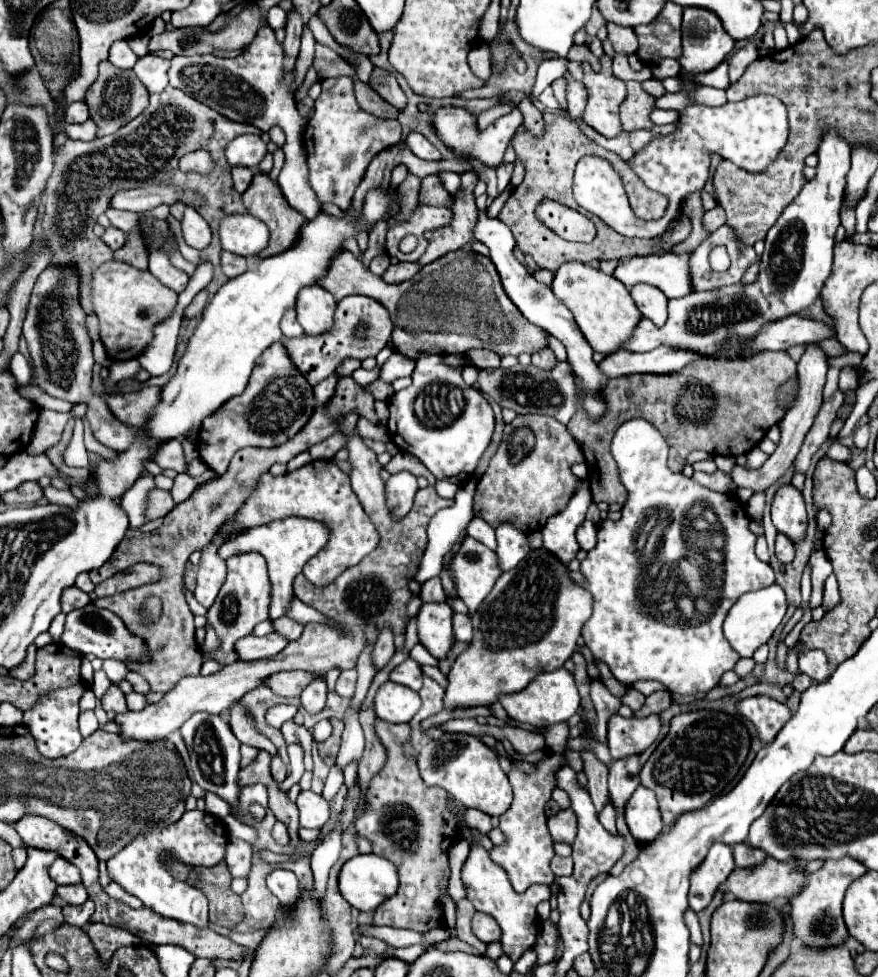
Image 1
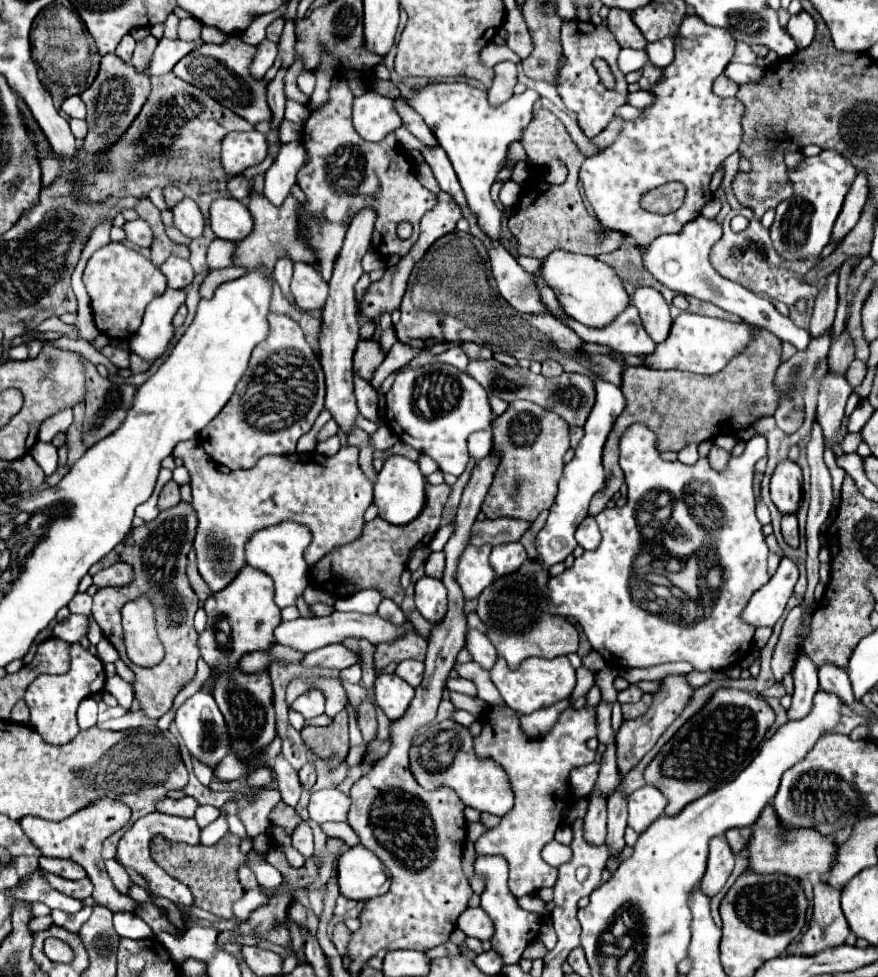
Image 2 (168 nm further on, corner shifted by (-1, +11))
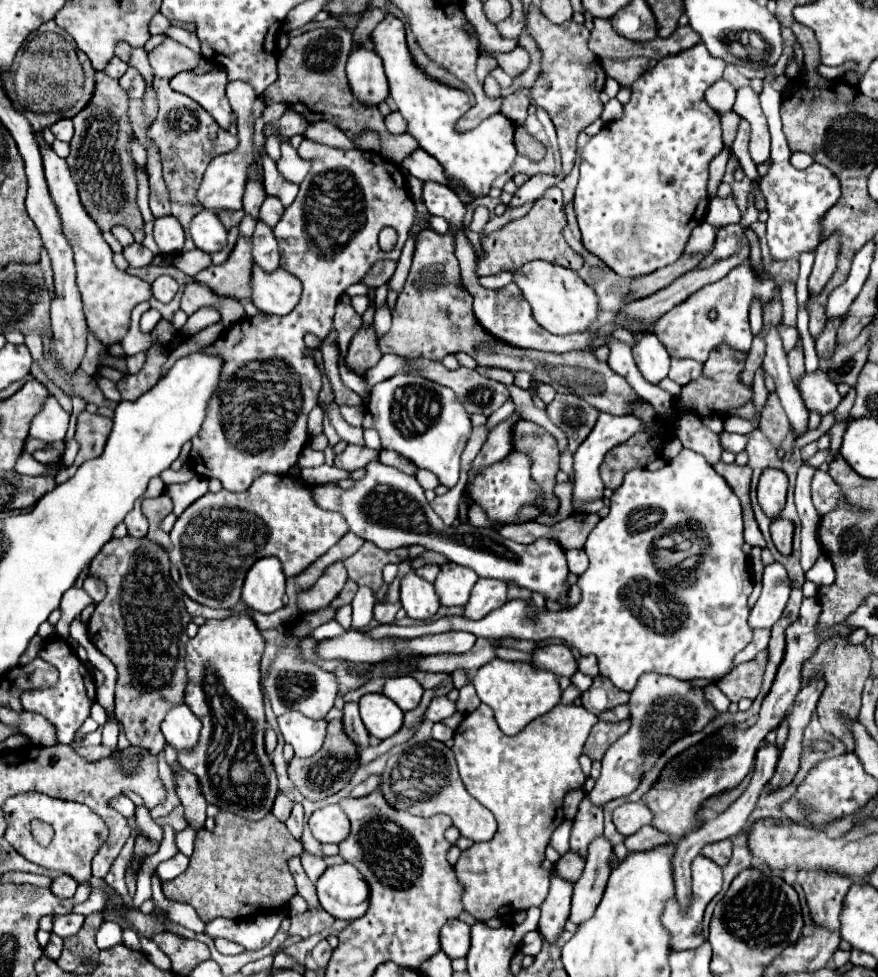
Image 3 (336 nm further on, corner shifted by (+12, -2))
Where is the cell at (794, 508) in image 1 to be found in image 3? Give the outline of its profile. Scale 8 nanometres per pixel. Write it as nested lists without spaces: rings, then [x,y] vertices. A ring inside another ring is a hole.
[[[766,468],[758,482],[758,504],[768,518],[778,518],[786,504],[788,476],[778,468]]]

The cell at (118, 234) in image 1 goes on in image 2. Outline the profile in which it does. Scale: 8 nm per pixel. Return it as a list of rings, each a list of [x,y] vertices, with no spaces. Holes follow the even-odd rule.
[[[135,219],[135,221],[129,221],[123,225],[125,233],[127,233],[127,239],[131,243],[135,243],[137,247],[151,247],[153,243],[153,231],[149,227],[149,223],[145,223],[143,219]]]

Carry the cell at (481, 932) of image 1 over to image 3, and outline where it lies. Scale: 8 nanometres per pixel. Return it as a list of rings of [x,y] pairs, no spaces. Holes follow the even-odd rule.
[[[448,920],[440,930],[440,944],[450,960],[464,958],[470,948],[470,926],[460,920]]]

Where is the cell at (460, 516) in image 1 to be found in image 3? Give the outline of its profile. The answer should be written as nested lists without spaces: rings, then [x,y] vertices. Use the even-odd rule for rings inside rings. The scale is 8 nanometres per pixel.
[[[508,400],[508,404],[504,404],[500,410],[496,410],[496,412],[488,418],[486,428],[488,428],[488,430],[492,430],[492,428],[494,428],[494,426],[498,426],[502,420],[508,420],[512,414],[514,414],[514,404],[512,404],[512,400]]]

